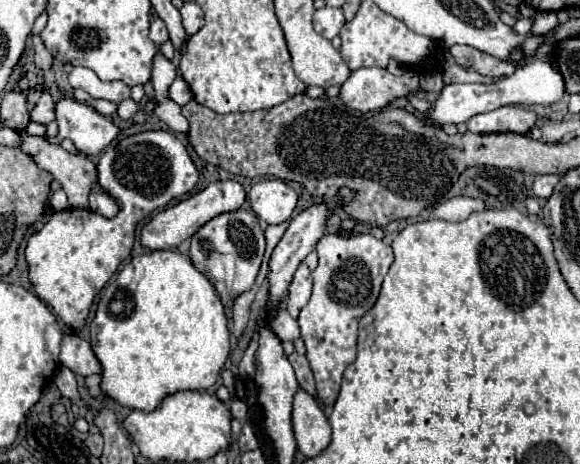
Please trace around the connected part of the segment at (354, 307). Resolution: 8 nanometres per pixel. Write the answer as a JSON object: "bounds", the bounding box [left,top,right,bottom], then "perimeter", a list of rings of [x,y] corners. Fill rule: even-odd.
{"bounds":[298,234,394,406],"perimeter":[[[324,234],[318,244],[318,266],[312,272],[314,290],[308,304],[302,308],[298,316],[298,324],[302,330],[302,340],[306,344],[306,358],[314,372],[318,398],[332,406],[338,398],[342,374],[348,364],[356,358],[356,330],[360,316],[374,304],[374,298],[380,292],[382,278],[394,262],[392,248],[372,234],[358,236],[338,236]],[[338,298],[354,298],[352,302],[342,302]]]}

